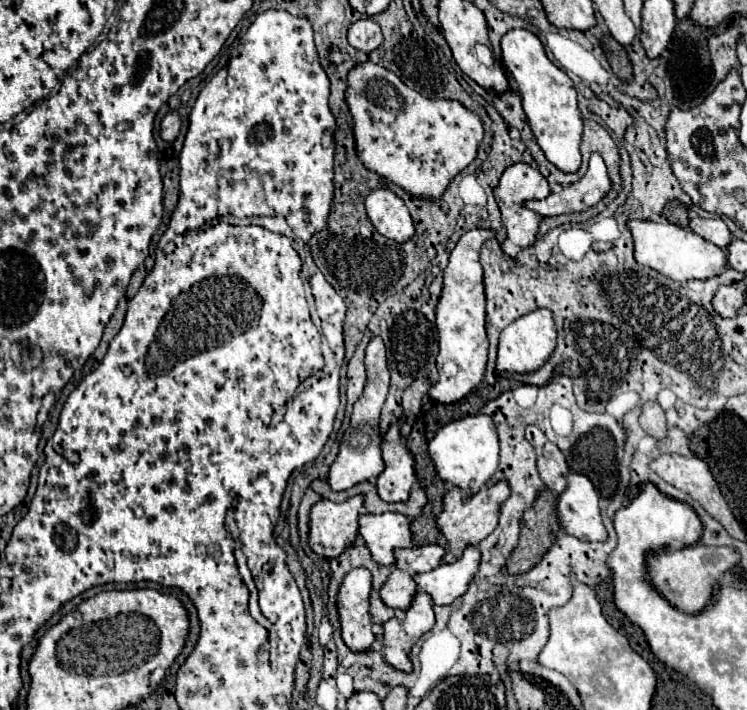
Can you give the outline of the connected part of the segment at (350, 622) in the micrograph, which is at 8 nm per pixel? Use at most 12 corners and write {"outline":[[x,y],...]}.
{"outline":[[353,568],[337,594],[341,638],[353,652],[375,640],[371,572]]}

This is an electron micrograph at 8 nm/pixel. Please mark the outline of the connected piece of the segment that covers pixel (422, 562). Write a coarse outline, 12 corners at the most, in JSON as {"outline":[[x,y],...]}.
{"outline":[[437,544],[395,550],[395,564],[381,588],[389,608],[407,610],[413,576],[439,566]]}

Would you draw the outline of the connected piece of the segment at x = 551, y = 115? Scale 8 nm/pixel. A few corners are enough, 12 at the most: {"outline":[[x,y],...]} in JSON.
{"outline":[[523,28],[501,38],[539,148],[559,170],[581,164],[573,80]]}

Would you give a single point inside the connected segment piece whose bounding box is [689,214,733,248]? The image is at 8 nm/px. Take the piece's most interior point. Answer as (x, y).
(714, 230)

